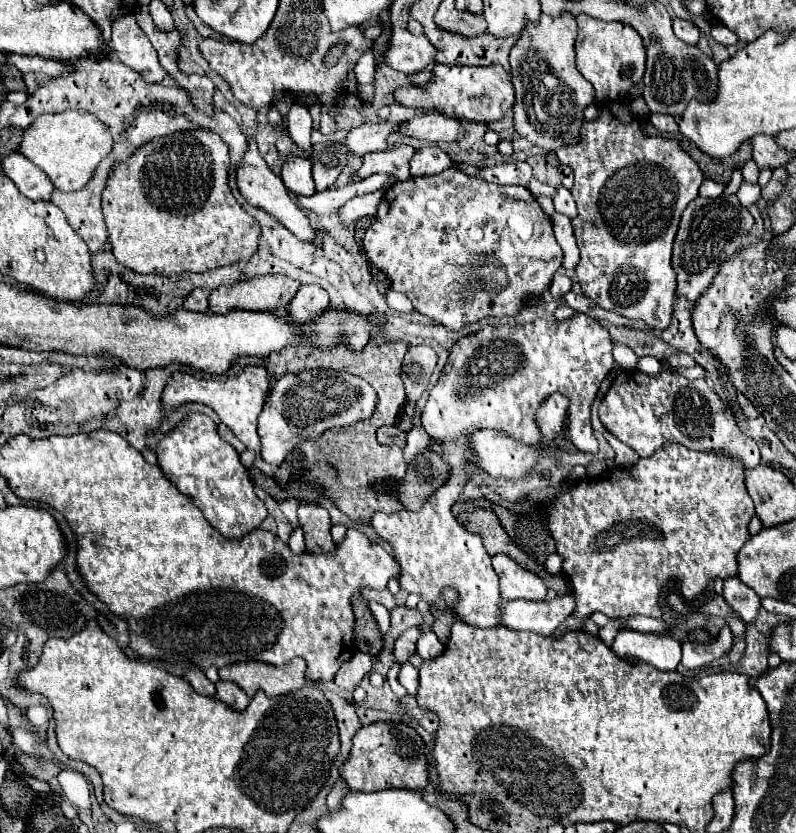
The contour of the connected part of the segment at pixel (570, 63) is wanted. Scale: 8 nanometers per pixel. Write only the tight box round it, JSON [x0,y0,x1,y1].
[509,13,593,151]

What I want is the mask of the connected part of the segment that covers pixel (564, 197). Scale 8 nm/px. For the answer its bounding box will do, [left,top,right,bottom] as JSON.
[553,185,577,217]

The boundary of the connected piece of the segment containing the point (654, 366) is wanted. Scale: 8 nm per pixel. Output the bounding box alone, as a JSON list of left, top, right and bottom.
[637,357,661,375]

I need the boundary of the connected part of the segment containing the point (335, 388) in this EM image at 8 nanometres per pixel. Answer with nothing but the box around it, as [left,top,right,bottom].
[257,369,379,465]

